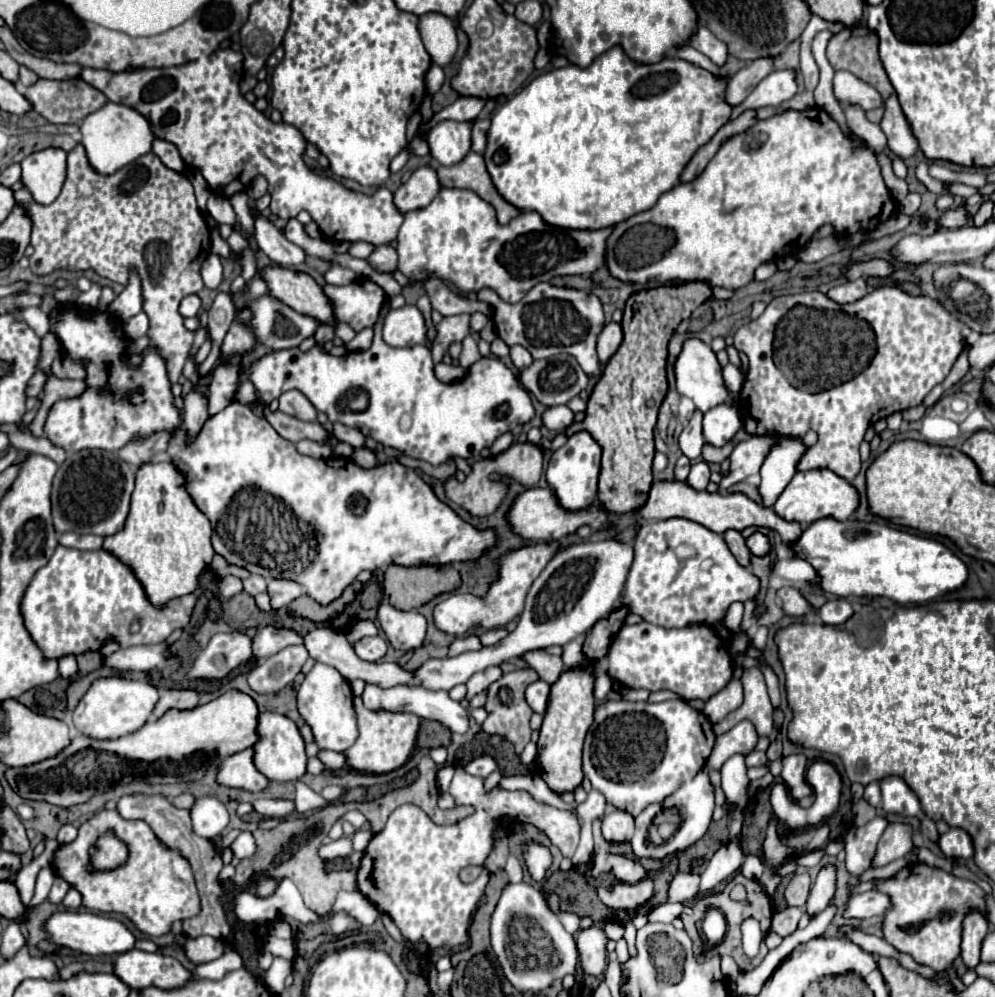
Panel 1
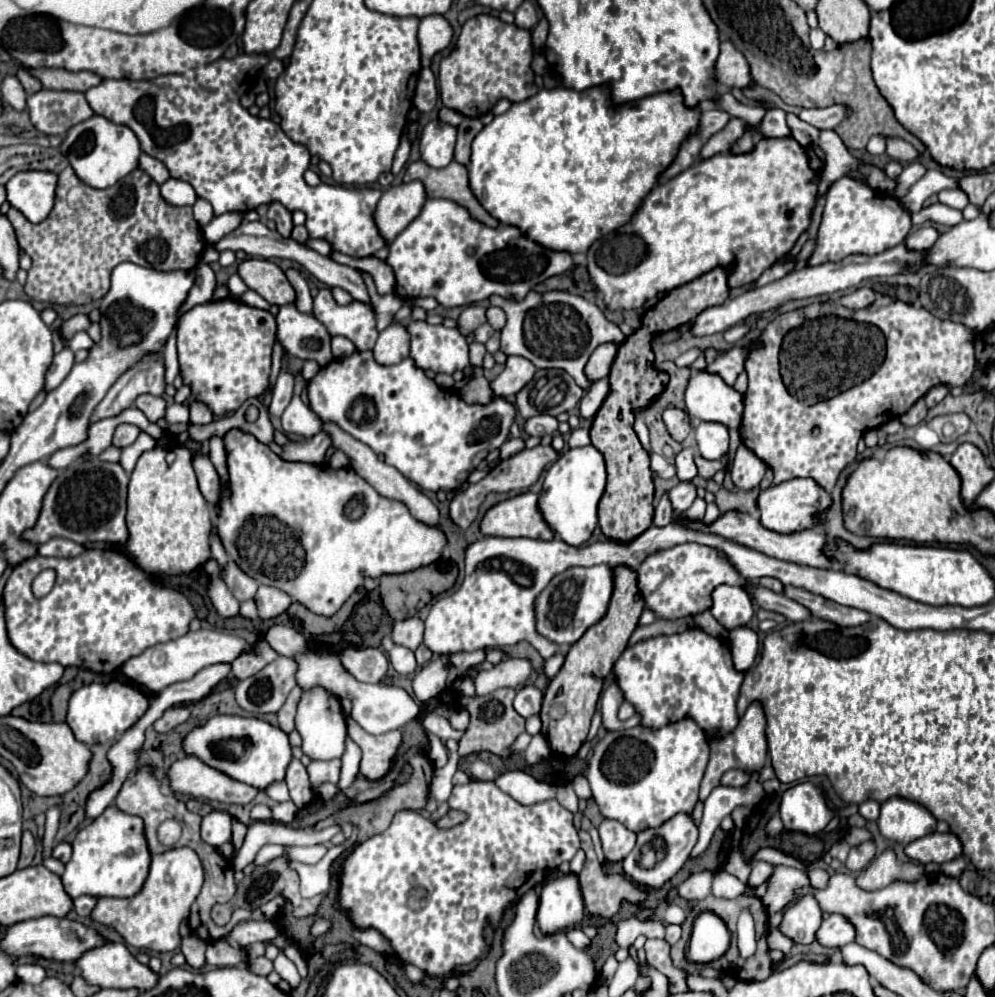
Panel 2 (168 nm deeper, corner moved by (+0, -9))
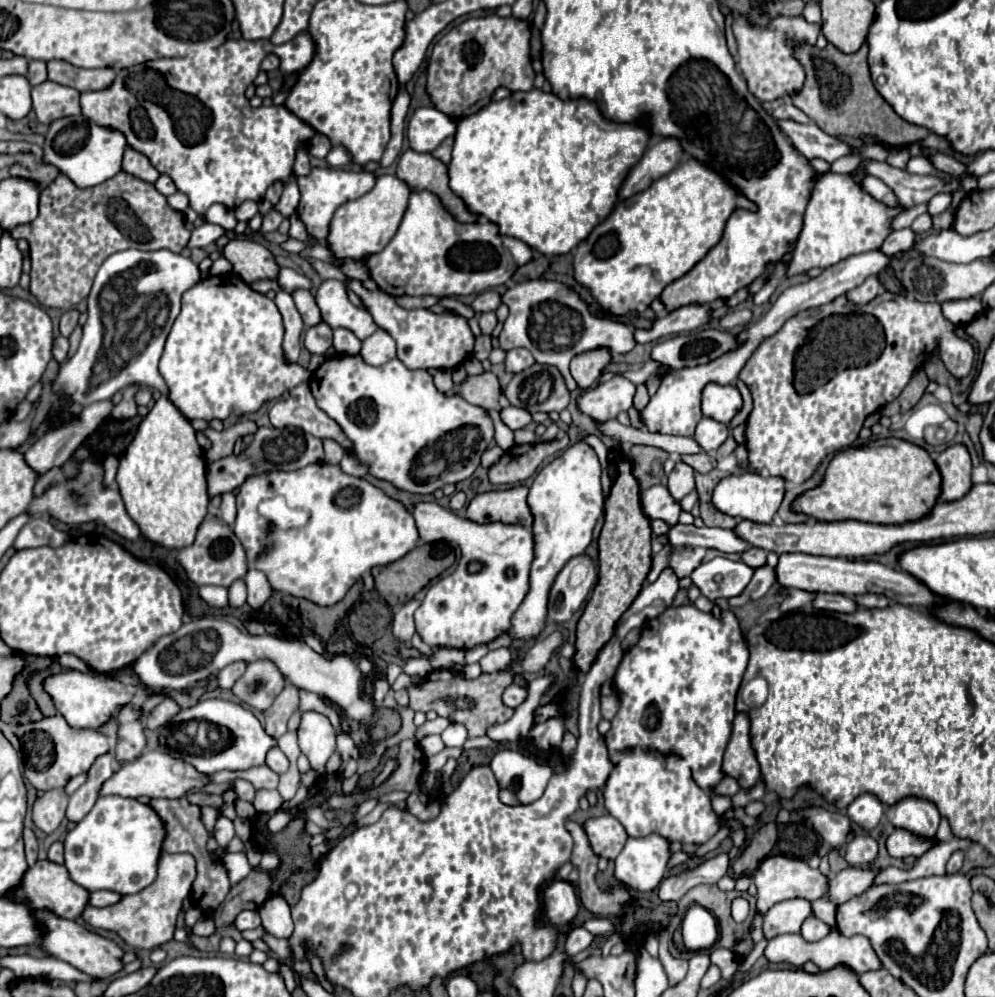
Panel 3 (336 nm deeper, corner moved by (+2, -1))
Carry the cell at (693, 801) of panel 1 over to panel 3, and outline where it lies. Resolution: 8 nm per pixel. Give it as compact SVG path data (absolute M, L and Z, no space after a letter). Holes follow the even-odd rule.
M652 833L640 839L628 839L614 859L614 877L628 889L652 891L664 877L670 859L668 841Z

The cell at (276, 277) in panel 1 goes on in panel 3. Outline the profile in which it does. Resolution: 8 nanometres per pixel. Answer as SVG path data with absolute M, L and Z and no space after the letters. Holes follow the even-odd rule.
M232 239L224 245L222 253L246 283L256 279L276 279L278 275L278 265L272 253L256 241Z

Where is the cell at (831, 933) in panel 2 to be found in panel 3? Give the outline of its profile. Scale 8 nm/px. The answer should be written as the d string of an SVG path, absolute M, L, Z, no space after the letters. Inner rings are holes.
M808 917L800 927L800 935L806 941L820 941L828 933L830 933L830 927L826 923L822 923L818 917Z

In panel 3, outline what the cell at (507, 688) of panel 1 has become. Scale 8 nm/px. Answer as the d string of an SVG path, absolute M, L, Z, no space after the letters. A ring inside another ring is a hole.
M448 669L432 671L424 681L418 685L408 685L406 691L410 695L410 709L414 711L436 711L440 717L450 719L452 723L462 723L468 727L468 735L482 737L486 733L488 725L504 723L512 717L514 709L506 707L500 697L502 691L512 683L512 673L492 673L492 675L480 675L474 681L464 679L460 673L452 673Z

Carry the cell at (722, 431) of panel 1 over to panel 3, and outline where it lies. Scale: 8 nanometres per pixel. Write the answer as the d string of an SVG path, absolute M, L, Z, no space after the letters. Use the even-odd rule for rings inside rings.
M702 417L698 427L696 427L696 433L694 433L694 439L698 441L698 445L708 453L708 451L714 451L718 449L728 437L728 429L726 425L720 425L718 421L712 421L708 417Z

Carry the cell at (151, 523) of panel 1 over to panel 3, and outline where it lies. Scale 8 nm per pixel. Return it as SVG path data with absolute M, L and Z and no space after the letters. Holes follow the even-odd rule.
M160 397L138 425L120 459L116 483L128 515L140 525L144 537L168 549L192 545L200 521L208 515L206 461L194 427L168 397Z

